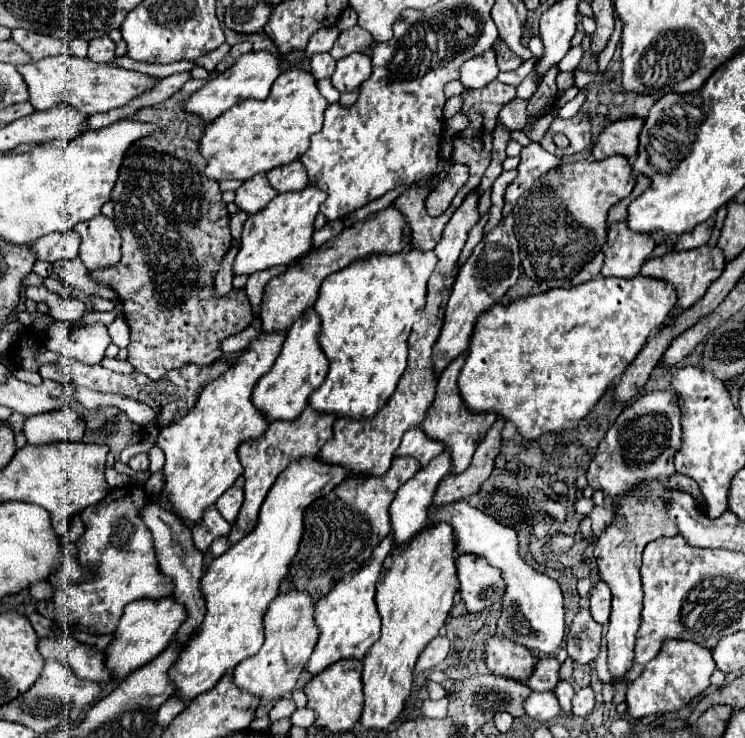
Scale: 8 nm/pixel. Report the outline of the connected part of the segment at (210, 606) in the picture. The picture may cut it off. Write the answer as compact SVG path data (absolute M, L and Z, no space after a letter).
M319 457L293 461L269 489L259 511L257 527L243 541L231 545L227 553L213 559L201 581L207 601L205 619L191 641L181 649L179 661L169 669L171 681L177 685L177 697L191 701L209 691L225 673L233 671L243 657L255 655L263 645L263 615L277 597L281 579L287 575L299 549L299 537L303 537L303 513L307 505L323 493L325 485L339 485L345 477L345 467L325 463Z

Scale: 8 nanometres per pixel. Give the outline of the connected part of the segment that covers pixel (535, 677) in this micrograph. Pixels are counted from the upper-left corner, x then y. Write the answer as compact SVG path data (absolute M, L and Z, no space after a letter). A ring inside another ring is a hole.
M539 659L535 663L535 669L531 677L525 679L525 685L531 687L533 691L553 691L555 685L559 683L559 661L557 659Z

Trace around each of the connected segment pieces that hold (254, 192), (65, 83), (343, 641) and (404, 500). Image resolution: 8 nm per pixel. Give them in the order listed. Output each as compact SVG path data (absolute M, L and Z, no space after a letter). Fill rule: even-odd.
M257 173L255 177L251 177L251 181L243 181L243 185L235 191L235 195L237 195L235 203L245 213L257 213L277 195L277 191L269 185L263 173Z
M53 55L45 57L27 65L19 65L19 73L27 83L29 101L37 111L45 111L55 107L61 101L71 101L81 113L93 115L93 113L105 113L117 107L127 105L137 95L151 89L155 83L149 79L149 75L127 71L123 67L105 65L105 63L93 63L91 59L75 57L75 55Z
M389 533L375 547L375 553L371 553L371 557L367 559L367 565L363 565L357 573L351 573L351 577L343 577L343 581L339 581L339 585L335 585L335 589L331 589L331 593L323 597L323 601L317 601L315 619L321 629L321 635L307 663L307 671L311 675L321 673L323 669L327 669L329 665L341 659L363 659L367 649L379 639L381 617L375 607L375 583L381 575L383 559L389 555L391 549L393 549L393 541Z
M445 449L439 457L435 457L435 461L421 467L417 475L411 477L407 483L403 483L403 487L397 491L391 503L391 531L395 535L395 545L407 543L417 531L427 527L427 507L433 503L435 489L439 481L449 473L449 469L451 469L451 457L447 457L447 449Z

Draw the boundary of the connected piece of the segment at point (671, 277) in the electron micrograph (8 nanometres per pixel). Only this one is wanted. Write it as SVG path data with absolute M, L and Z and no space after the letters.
M701 245L697 249L689 249L689 251L671 251L663 257L657 257L657 259L649 259L643 269L641 269L641 275L645 277L653 277L653 279L663 279L671 285L675 285L677 289L677 307L675 307L675 315L681 313L681 309L687 309L691 307L693 303L697 303L705 291L709 289L709 285L719 279L719 275L723 273L725 269L725 263L727 259L723 257L723 251L715 245Z

